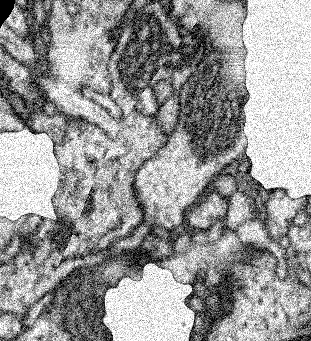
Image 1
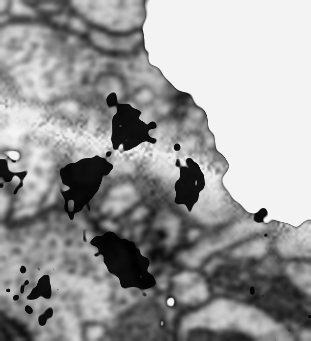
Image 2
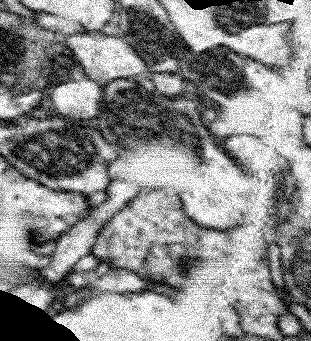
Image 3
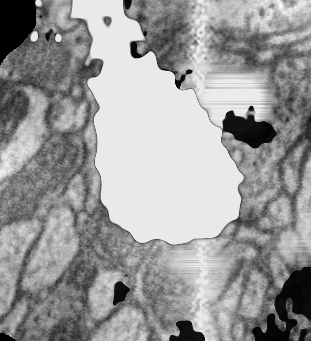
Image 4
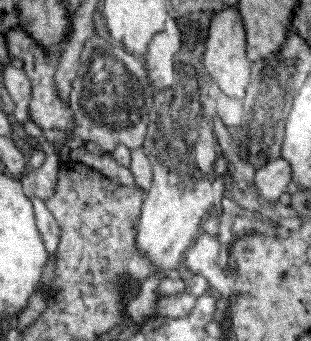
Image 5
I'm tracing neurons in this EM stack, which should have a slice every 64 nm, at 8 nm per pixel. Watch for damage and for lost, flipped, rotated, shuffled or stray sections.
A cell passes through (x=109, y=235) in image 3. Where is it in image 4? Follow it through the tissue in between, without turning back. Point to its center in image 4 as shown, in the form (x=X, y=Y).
(x=306, y=89)

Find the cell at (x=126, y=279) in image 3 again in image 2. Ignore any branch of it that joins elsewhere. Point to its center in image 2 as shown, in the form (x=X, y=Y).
(x=107, y=43)

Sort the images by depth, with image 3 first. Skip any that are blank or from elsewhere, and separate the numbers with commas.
3, 1, 5, 4, 2

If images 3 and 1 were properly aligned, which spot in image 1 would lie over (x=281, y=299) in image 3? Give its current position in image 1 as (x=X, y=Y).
(x=28, y=308)

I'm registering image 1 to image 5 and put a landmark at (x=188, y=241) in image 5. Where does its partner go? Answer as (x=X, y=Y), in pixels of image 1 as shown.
(x=192, y=198)

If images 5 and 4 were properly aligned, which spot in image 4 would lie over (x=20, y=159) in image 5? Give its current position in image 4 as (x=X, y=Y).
(x=284, y=248)

